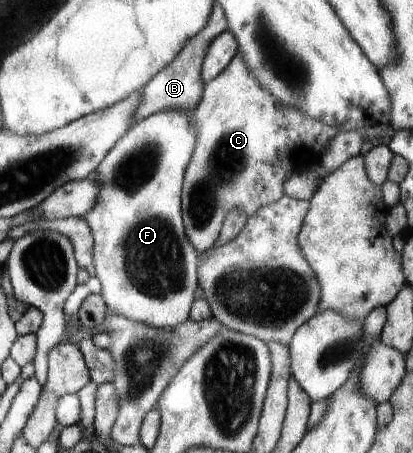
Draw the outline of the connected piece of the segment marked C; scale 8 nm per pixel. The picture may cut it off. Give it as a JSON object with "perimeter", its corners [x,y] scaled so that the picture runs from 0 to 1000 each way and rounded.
{"perimeter":[[[584,117],[567,124],[535,166],[499,181],[489,214],[460,258],[475,274],[479,305],[472,336],[443,384],[438,457],[450,519],[482,563],[530,530],[542,483],[559,466],[581,461],[603,481],[625,461],[671,448],[688,430],[690,395],[726,366],[748,366],[753,355],[777,353],[814,296],[831,291],[821,276],[792,274],[787,267],[751,258],[729,241],[683,232],[659,203],[630,188]]]}

